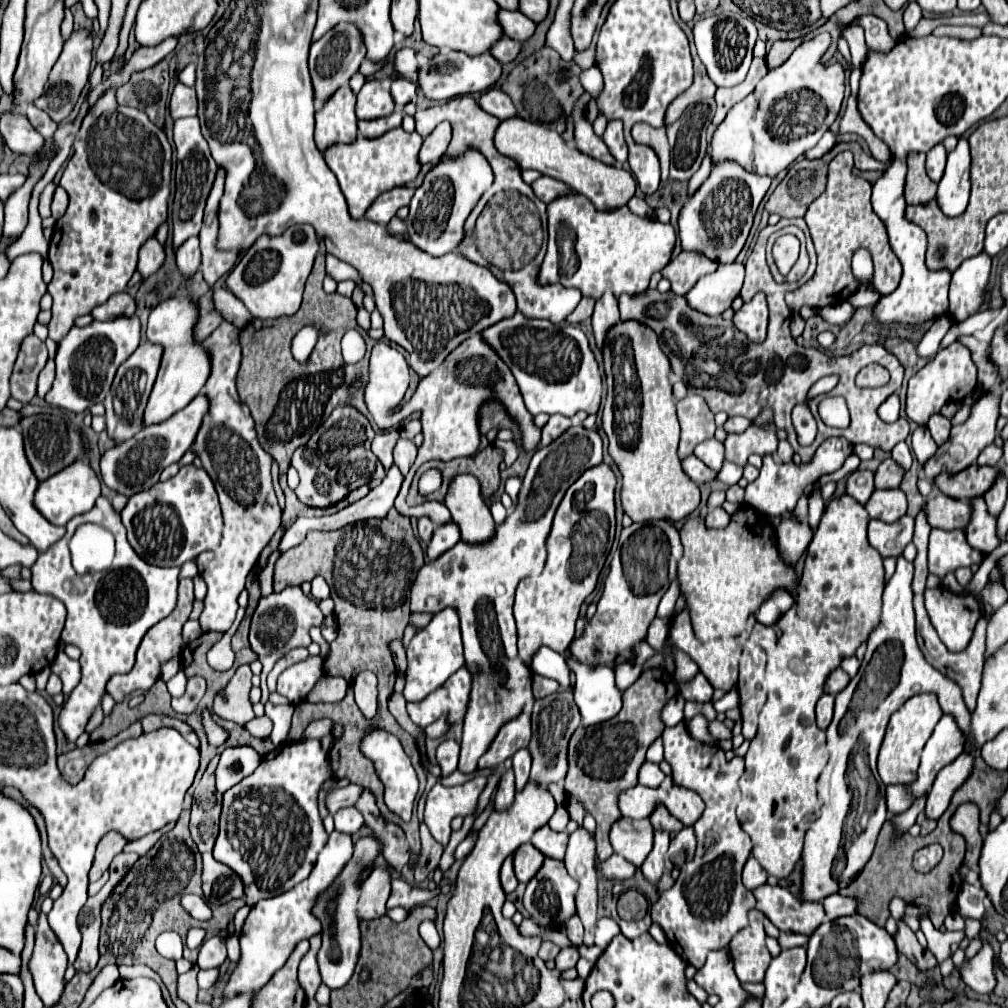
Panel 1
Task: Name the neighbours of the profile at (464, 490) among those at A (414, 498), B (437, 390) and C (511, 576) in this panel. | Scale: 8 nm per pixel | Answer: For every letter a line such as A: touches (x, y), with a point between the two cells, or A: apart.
A: touches (466, 473)
B: touches (448, 509)
C: touches (483, 541)

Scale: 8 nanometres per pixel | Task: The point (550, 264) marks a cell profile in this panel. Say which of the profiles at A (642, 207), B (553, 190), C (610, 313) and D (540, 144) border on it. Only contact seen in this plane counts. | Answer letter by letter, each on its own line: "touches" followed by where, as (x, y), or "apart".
A: touches (638, 214)
B: touches (558, 197)
C: touches (607, 291)
D: touches (593, 205)

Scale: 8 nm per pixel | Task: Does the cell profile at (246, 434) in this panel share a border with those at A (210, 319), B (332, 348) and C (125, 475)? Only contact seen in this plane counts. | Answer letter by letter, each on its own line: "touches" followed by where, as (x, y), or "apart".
A: touches (212, 330)
B: touches (256, 432)
C: touches (202, 418)

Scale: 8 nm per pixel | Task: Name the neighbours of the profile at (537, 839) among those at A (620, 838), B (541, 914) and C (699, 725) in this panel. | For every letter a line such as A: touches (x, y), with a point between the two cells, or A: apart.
A: apart
B: touches (553, 858)
C: apart

